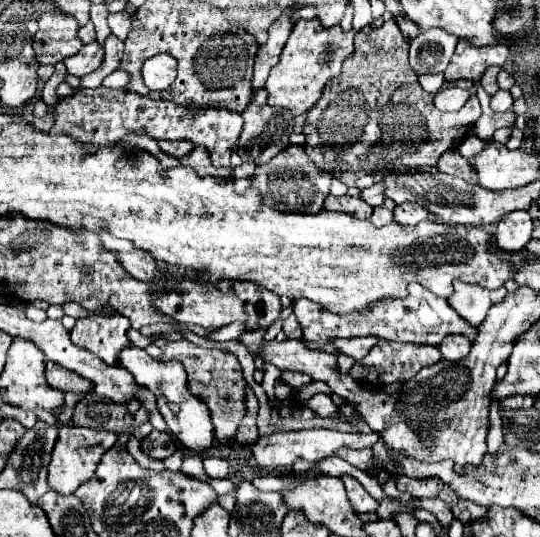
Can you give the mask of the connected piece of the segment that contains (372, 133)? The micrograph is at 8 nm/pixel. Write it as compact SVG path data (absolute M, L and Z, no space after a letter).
M393 19L385 21L383 27L371 31L371 43L367 45L365 53L355 53L351 59L347 59L343 63L341 75L331 79L323 87L321 99L315 103L315 105L327 105L327 109L329 107L333 109L331 113L327 111L327 133L331 133L331 137L327 143L321 143L321 145L353 145L351 149L355 149L355 153L337 151L343 155L323 155L323 151L311 149L311 147L307 149L307 153L313 157L315 165L319 165L319 169L335 173L349 187L353 187L353 185L357 189L371 187L371 185L379 183L385 177L385 173L391 169L413 167L413 165L415 167L437 165L439 155L449 149L455 149L467 137L469 129L477 123L477 119L481 115L477 97L471 97L459 113L437 111L433 105L433 93L427 93L421 89L415 71L409 67L407 53L409 53L409 45L407 45L407 39L403 37L403 33L399 31L397 23Z

